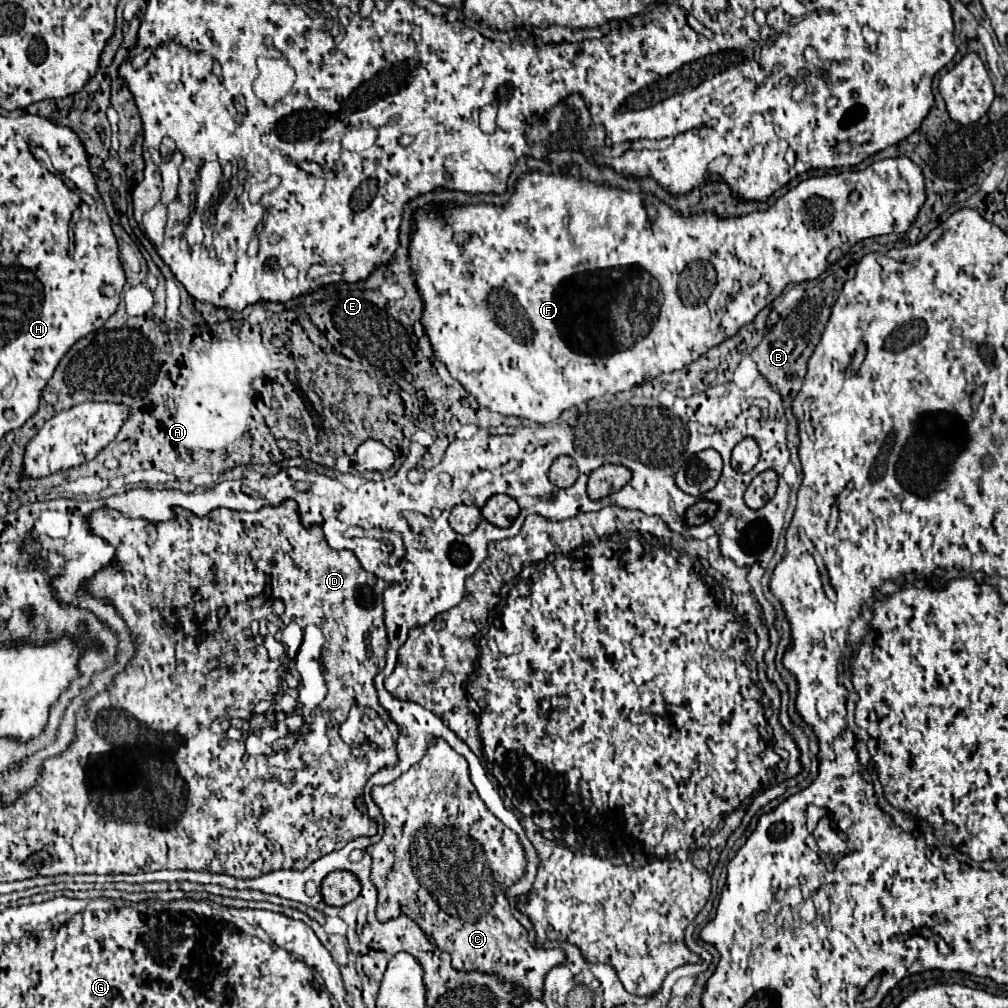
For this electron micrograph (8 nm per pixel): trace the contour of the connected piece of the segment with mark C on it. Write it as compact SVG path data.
M438 738L436 744L426 750L424 758L408 772L390 784L374 786L372 798L384 816L384 836L368 848L368 854L372 856L372 882L378 888L378 918L384 922L388 918L398 918L400 914L410 914L426 934L432 934L436 946L452 956L452 964L458 970L498 974L504 982L516 982L532 998L540 998L546 972L564 962L564 952L560 948L532 948L526 938L526 928L510 914L504 890L524 874L524 848L520 846L518 836L480 802L476 788L472 788L464 758L456 754L448 742Z

